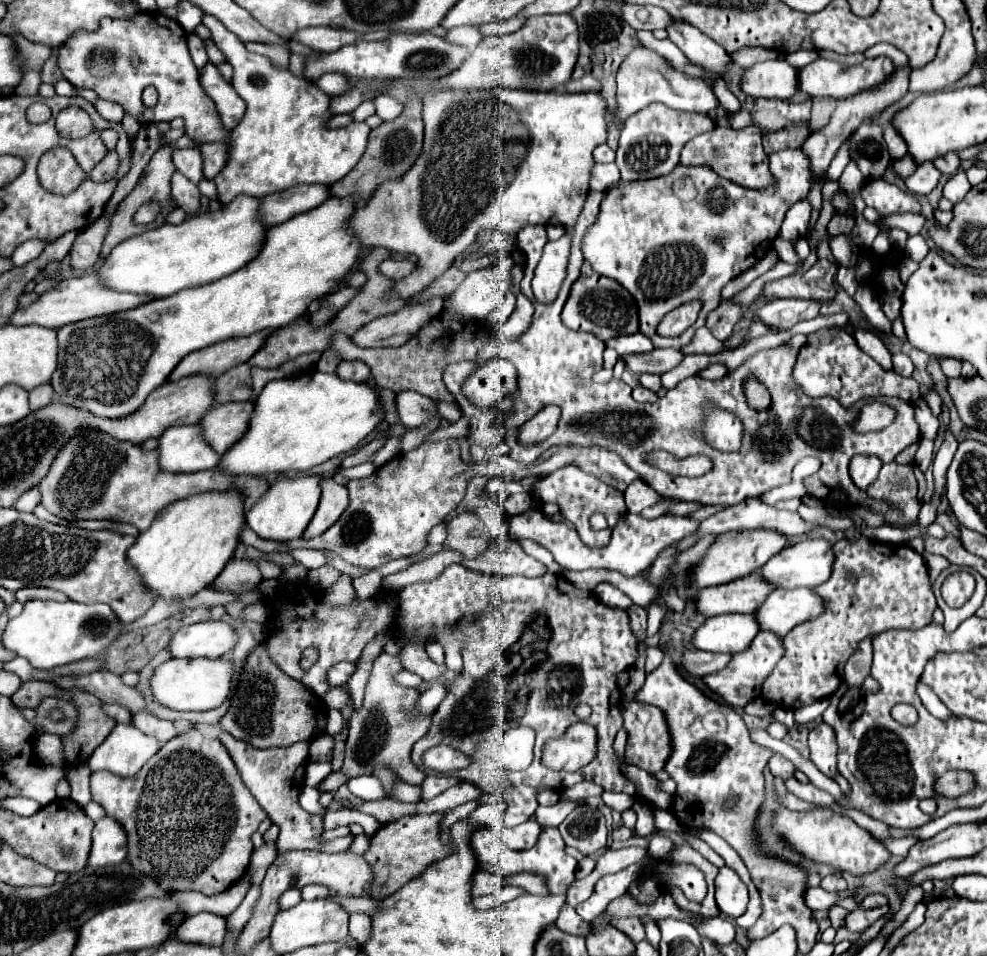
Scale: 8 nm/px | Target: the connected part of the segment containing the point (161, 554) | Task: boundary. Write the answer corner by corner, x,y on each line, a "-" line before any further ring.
240,491
196,493
162,509
152,527
138,535
128,559
144,577
148,589
158,597
182,599
208,587
220,575
222,567
234,555
244,527
246,515

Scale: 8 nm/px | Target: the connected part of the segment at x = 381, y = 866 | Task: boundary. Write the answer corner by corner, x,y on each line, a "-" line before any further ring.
426,813
426,815
406,815
398,821
382,825
372,837
366,861
374,867
376,879
372,887
372,897
388,897
410,879
418,877
426,867
450,855
450,847
442,841
442,817
444,813

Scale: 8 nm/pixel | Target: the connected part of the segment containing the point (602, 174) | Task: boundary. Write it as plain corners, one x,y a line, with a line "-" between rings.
596,163
590,171
590,185
596,185
600,191
604,191
610,183
616,183
620,181
620,173
618,173
618,167
616,163
606,163
606,165
600,165

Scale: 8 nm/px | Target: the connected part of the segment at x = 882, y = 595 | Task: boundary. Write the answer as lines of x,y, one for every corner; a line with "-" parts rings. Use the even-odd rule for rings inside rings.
860,537
856,541
842,539
834,545
836,561
834,571
828,583
816,587
818,595
826,599
826,611
818,619
812,619
810,623
804,623
802,627
794,627
784,637
786,655
778,665
774,667
770,679
766,679
762,687
762,697
782,705
782,707
804,707
818,699
830,697
842,683
844,683
844,665
848,657
856,651
858,643
870,635
876,635
880,631
892,629
892,627
906,627
906,629
918,629
928,623
932,623
932,615
936,611
936,599
930,589
928,579
928,567
920,553
910,549
908,545
888,545
888,543
876,543
866,537

